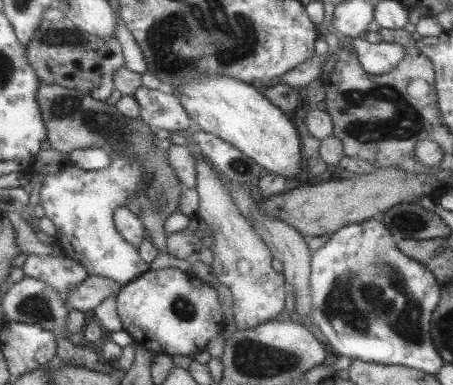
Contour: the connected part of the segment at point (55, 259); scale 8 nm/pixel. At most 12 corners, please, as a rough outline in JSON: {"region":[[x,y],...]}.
{"region":[[60,254],[29,255],[25,276],[52,285],[64,300],[90,275]]}

